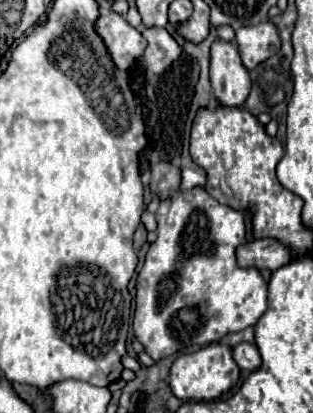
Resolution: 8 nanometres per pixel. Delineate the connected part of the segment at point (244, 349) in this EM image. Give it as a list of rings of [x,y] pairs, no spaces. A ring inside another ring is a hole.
[[[245,341],[233,345],[233,359],[243,371],[253,371],[257,369],[257,365],[261,365],[261,355],[257,353],[257,347]]]

